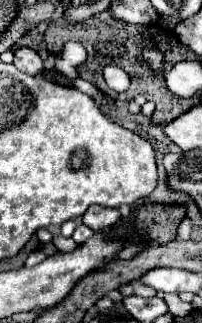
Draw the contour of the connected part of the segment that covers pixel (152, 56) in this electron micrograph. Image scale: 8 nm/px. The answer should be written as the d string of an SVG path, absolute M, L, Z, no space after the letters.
M148 49L148 51L144 51L144 61L146 61L146 65L148 65L150 69L160 71L164 57L162 57L162 53L158 53L156 49Z

